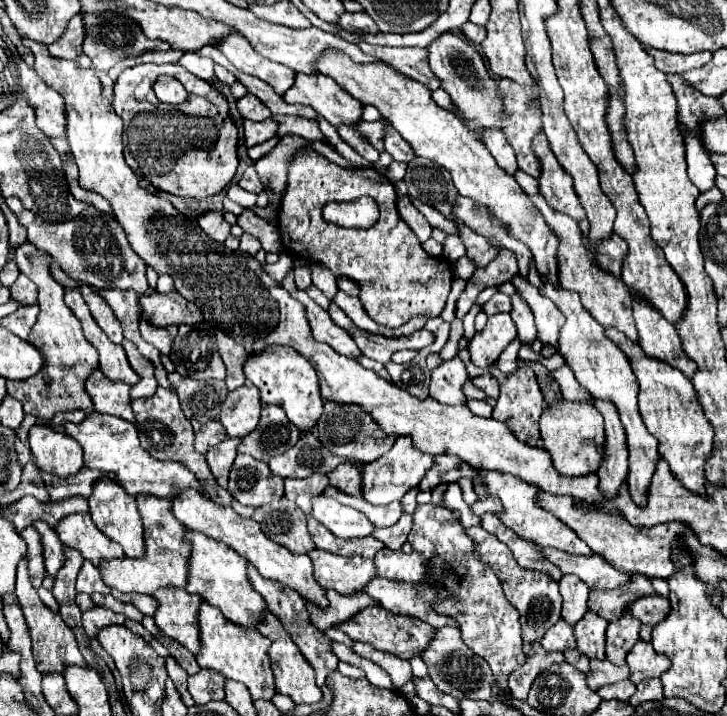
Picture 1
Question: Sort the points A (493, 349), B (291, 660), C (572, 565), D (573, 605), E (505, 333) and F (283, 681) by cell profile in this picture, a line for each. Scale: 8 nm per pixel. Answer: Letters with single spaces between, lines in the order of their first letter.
A E
B F
C
D

